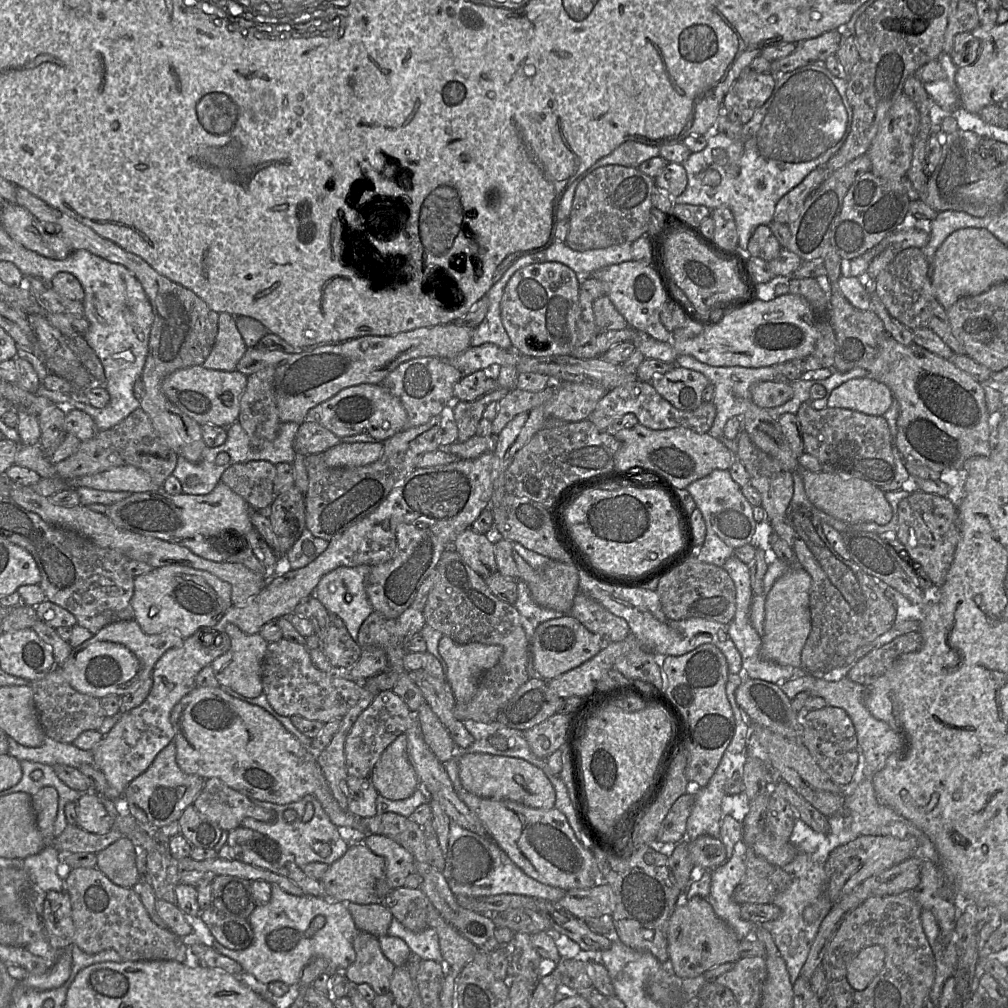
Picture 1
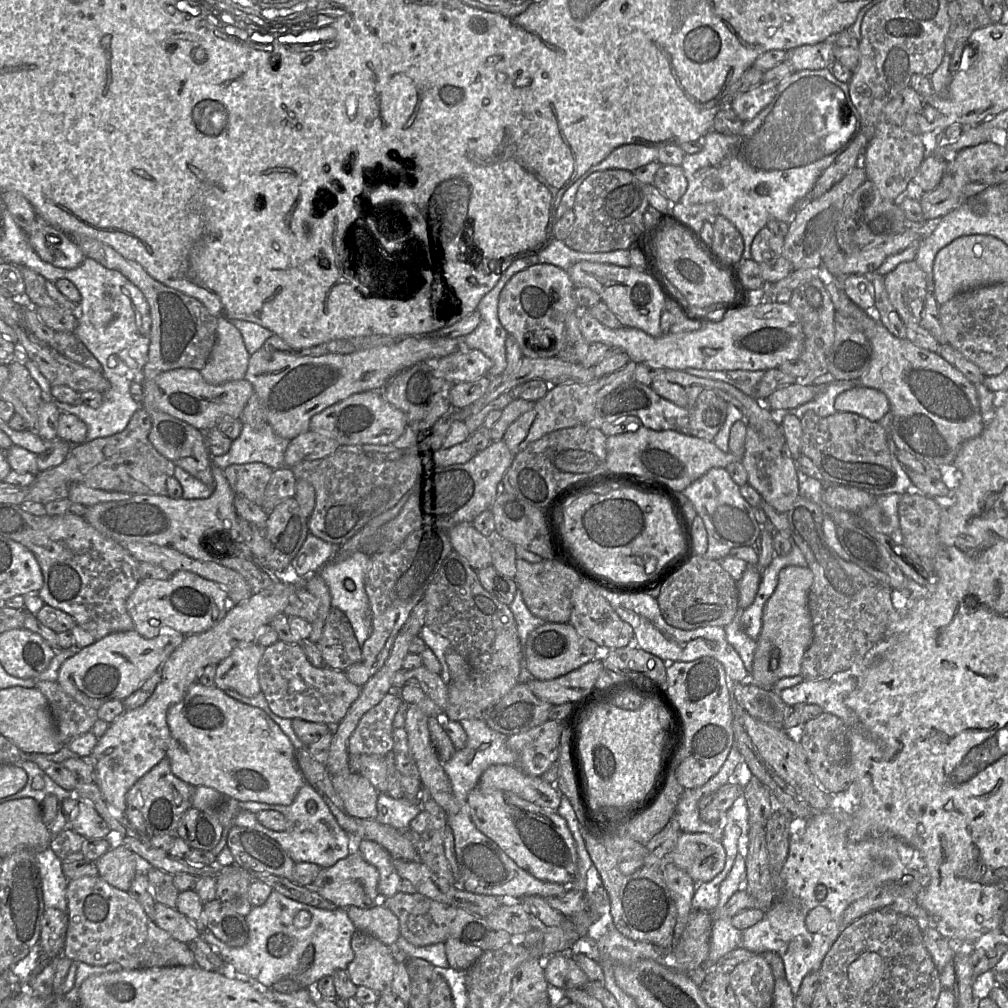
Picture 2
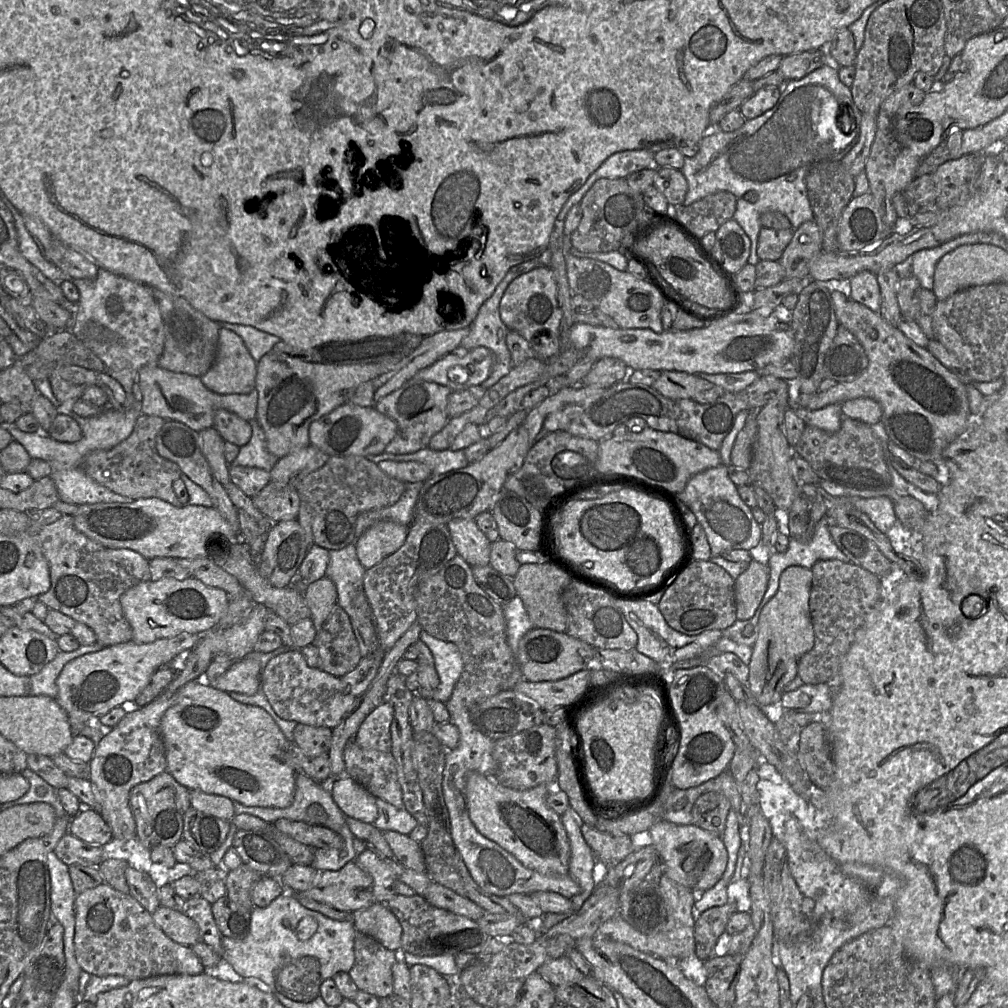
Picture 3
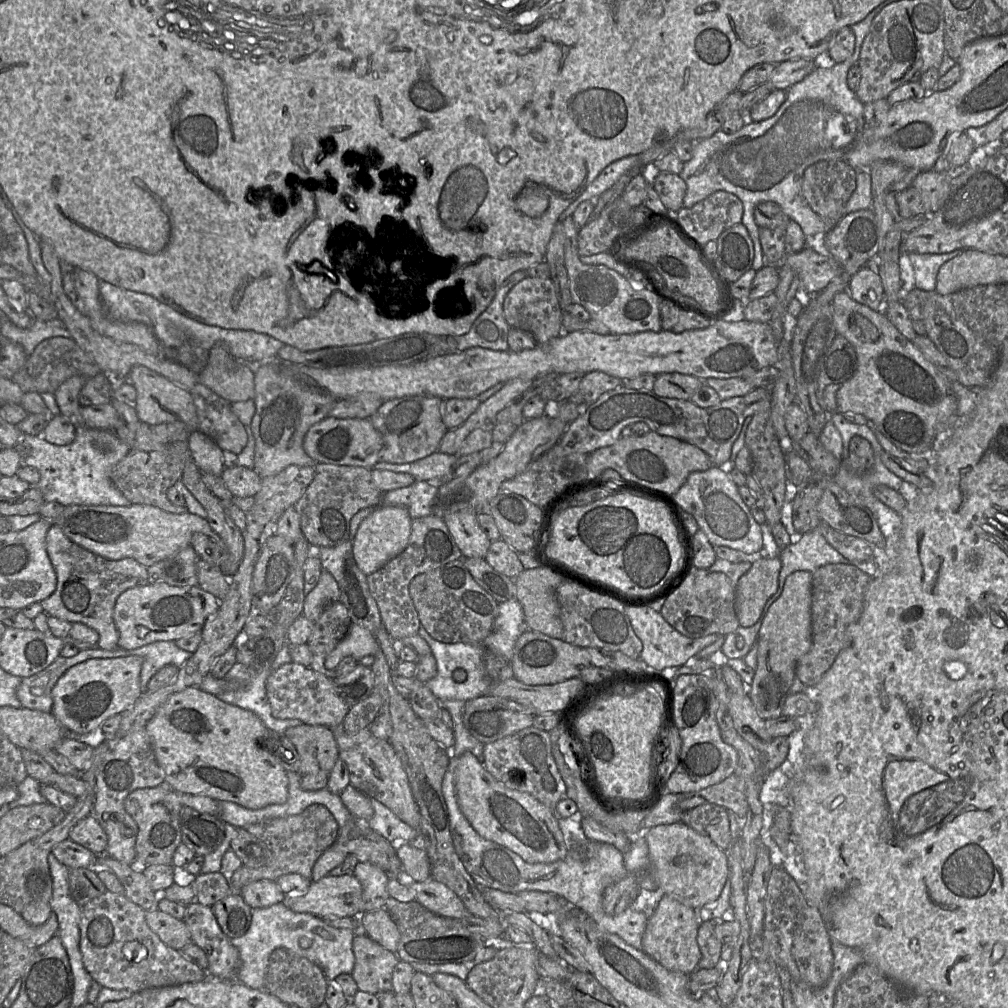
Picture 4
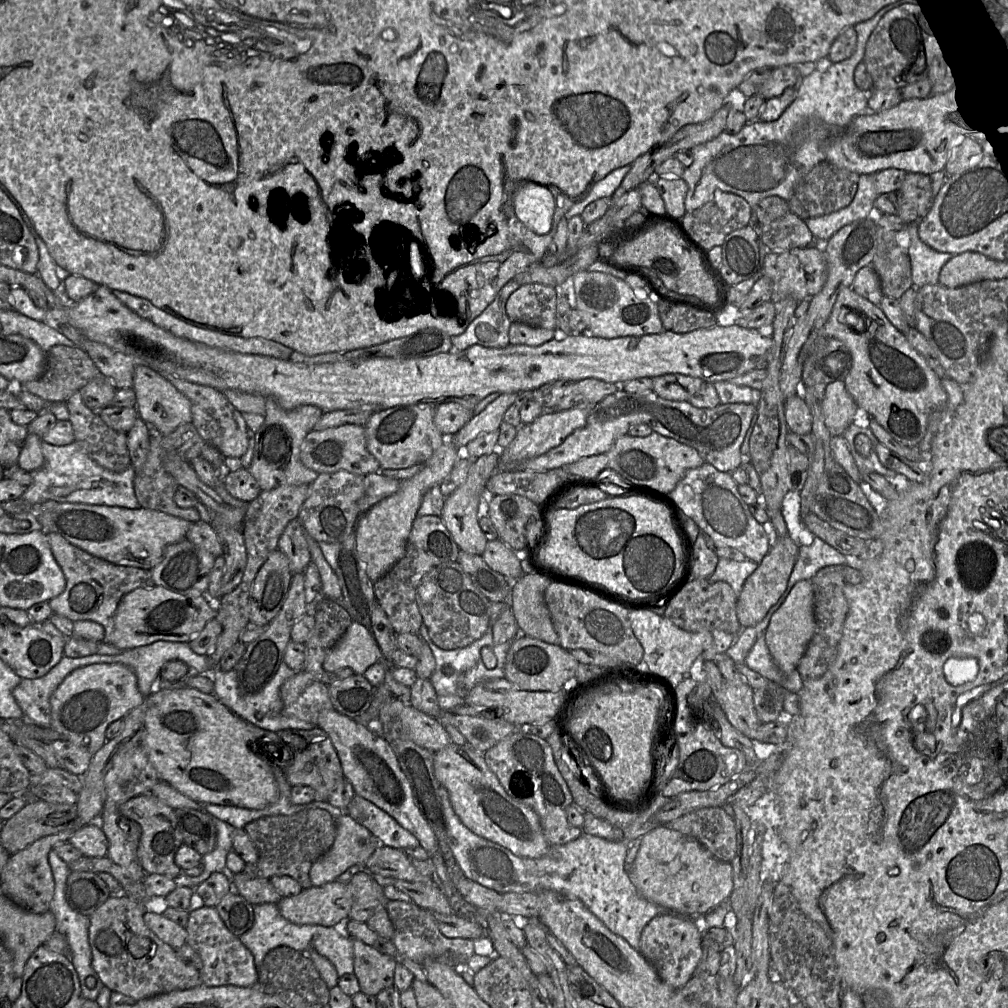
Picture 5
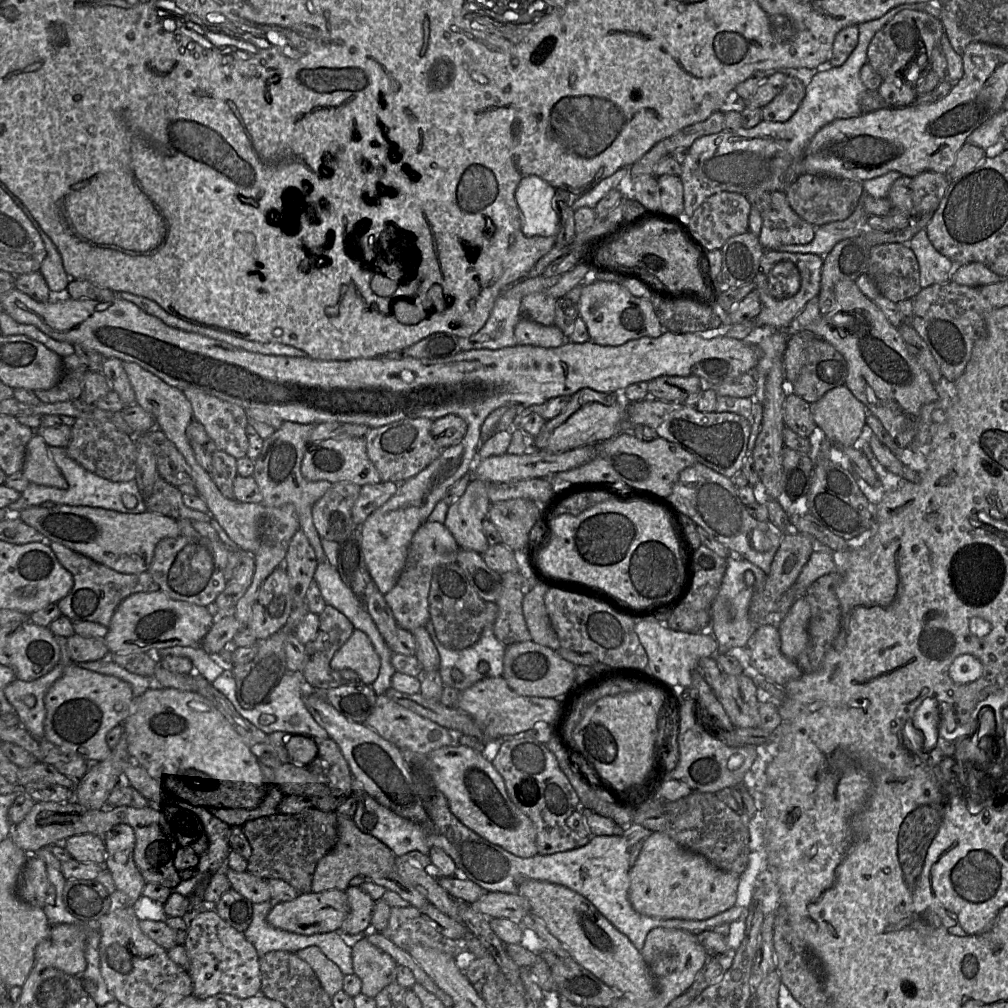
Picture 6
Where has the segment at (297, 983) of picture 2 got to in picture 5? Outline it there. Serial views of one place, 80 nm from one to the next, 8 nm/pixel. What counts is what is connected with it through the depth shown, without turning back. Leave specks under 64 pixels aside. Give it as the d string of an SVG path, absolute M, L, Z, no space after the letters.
M275 903L253 905L253 914L252 927L243 935L239 936L239 939L252 953L257 969L259 969L266 954L270 950L278 946L288 946L300 952L305 952L306 949L313 948L335 966L339 977L353 973L354 952L351 936L342 936L334 926L294 924L281 915L278 905Z

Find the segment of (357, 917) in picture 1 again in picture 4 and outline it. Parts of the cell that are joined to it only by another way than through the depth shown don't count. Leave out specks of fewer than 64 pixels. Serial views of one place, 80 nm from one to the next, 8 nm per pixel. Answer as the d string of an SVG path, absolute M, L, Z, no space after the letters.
M379 908L359 916L366 930L366 935L387 950L396 953L400 933L387 910Z

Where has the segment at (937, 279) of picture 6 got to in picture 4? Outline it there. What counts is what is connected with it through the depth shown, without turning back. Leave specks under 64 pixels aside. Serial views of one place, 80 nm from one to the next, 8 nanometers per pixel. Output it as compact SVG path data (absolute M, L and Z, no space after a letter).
M962 250L948 253L908 253L908 257L914 269L915 288L933 292L936 289L936 278L939 268L946 261L954 258Z

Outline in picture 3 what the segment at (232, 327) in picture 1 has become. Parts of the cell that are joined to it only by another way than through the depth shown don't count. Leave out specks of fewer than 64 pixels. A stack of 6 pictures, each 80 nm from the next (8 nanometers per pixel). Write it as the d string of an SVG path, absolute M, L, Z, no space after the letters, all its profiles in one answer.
M221 327L215 361L200 378L203 384L218 394L247 394L255 389L257 362L242 338Z

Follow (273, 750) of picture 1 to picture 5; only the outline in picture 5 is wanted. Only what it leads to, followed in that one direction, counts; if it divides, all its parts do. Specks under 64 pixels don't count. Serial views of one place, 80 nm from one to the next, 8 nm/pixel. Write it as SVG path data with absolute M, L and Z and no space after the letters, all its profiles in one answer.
M193 688L154 689L145 700L148 711L141 746L160 782L205 805L258 810L277 800L272 767L251 748L255 725L232 712L214 694Z

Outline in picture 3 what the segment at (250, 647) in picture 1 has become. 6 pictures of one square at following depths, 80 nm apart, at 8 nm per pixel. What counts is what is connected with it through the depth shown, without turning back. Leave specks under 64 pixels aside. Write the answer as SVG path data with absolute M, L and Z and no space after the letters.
M281 647L266 654L252 652L244 658L234 661L216 682L209 685L227 693L236 692L248 696L254 695L260 687L261 672L268 660L285 651L285 649L285 647Z

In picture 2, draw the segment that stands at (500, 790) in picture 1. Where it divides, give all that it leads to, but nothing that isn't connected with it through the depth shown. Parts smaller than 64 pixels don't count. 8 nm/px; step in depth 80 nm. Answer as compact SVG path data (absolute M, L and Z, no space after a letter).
M491 765L482 773L477 787L511 792L551 811L558 810L562 798L555 785L524 773L516 765Z

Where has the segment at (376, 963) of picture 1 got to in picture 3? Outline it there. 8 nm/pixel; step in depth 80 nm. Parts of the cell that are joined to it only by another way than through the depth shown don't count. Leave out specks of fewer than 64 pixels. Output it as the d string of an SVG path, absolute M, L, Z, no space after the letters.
M356 930L354 954L354 965L348 973L358 989L378 998L390 997L393 994L393 966L400 960L398 952L387 949L374 938Z

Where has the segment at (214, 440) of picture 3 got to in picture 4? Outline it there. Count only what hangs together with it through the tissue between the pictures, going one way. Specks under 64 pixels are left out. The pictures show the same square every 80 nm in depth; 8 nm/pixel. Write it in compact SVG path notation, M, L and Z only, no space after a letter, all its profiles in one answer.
M193 430L189 437L191 458L202 473L221 476L225 469L223 450L206 434Z

